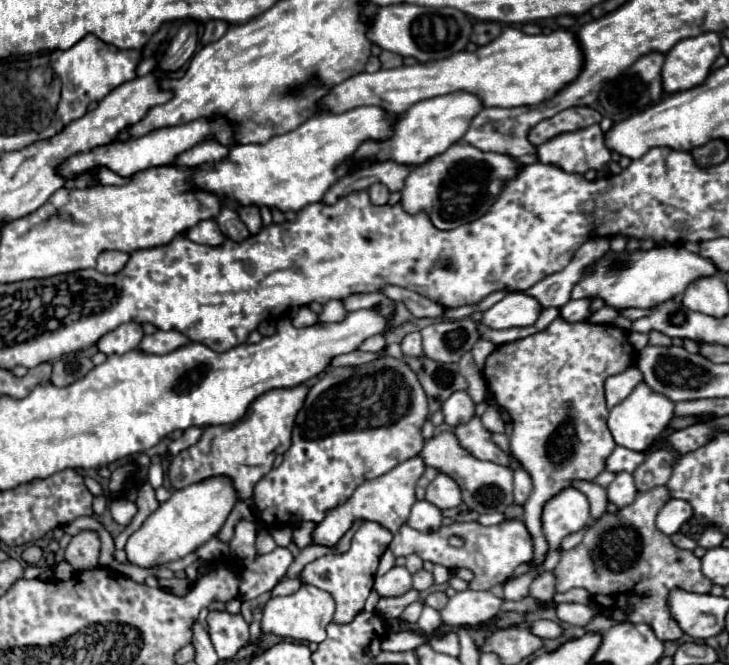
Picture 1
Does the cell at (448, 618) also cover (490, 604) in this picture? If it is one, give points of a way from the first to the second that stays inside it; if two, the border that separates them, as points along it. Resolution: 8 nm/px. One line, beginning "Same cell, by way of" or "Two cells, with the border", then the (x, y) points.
Same cell, by way of (470, 612)

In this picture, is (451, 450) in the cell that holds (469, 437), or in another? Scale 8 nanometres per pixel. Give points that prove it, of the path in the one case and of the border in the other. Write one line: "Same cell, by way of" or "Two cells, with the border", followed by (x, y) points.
Two cells, with the border (452, 430), (455, 437), (459, 440), (461, 447), (464, 447), (477, 459), (510, 466)

